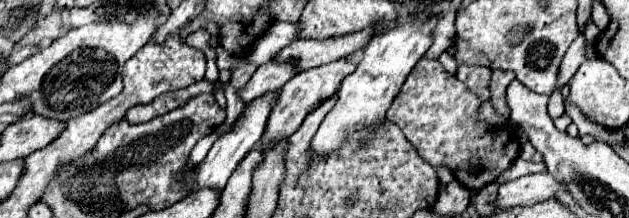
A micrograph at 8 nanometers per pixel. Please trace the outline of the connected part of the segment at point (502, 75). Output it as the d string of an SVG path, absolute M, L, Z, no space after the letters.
M493 72L493 78L491 78L491 102L493 102L493 108L507 116L509 114L509 106L507 106L507 100L505 100L505 90L507 86L515 80L513 72Z

